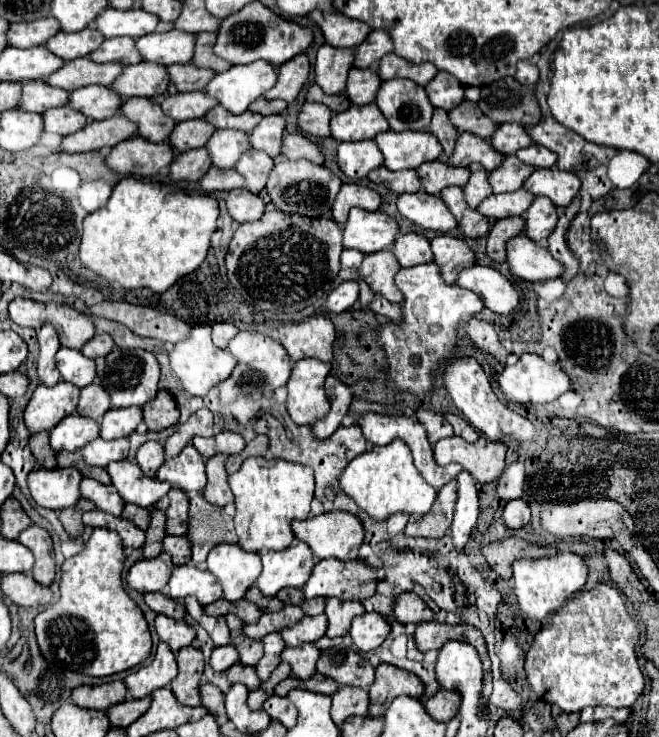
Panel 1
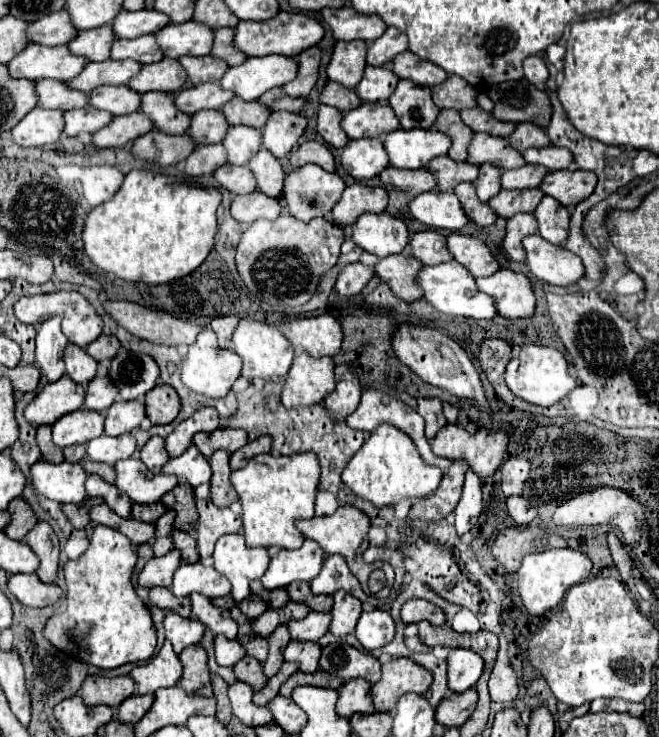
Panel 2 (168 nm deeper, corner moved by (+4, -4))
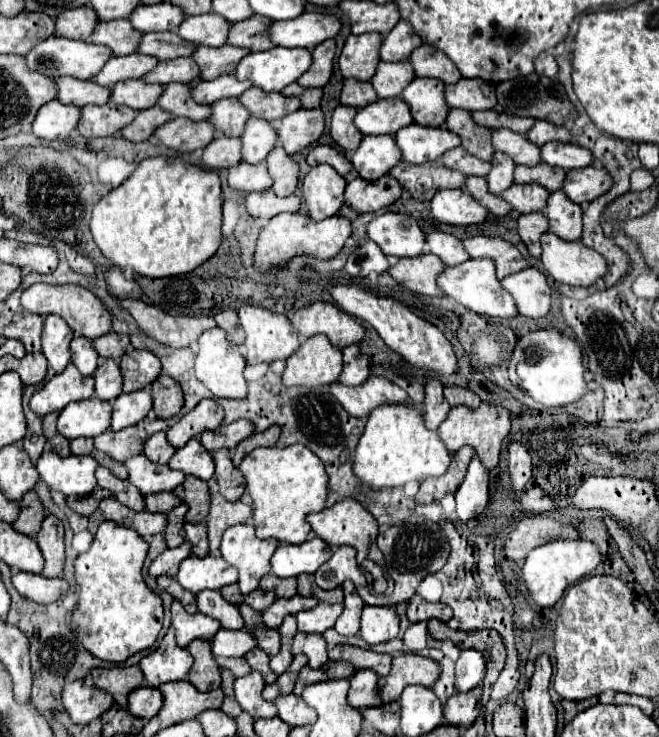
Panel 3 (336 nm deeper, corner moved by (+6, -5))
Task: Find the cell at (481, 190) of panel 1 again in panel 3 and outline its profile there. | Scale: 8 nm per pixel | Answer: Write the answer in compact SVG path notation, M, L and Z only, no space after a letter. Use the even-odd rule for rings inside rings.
M495 153L491 159L491 171L485 177L487 185L489 185L489 193L501 195L507 187L511 187L513 185L513 179L511 179L513 169L515 169L515 163L509 155Z

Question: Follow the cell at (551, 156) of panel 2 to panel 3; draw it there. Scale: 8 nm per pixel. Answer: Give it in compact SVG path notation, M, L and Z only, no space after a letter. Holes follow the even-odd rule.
M547 143L541 147L541 161L569 171L591 165L591 151L573 143Z

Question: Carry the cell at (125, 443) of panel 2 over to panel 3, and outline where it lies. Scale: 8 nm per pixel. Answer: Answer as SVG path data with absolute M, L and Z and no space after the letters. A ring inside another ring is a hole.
M127 427L121 431L105 431L105 433L97 435L93 441L95 441L97 451L107 453L115 461L125 461L129 457L143 453L145 439L147 439L147 435L143 429Z

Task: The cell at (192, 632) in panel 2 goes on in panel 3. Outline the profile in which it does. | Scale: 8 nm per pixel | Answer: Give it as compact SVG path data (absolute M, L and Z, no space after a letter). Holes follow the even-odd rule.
M173 601L171 605L171 625L175 627L179 647L187 647L193 639L209 639L219 631L219 623L215 623L215 619L203 613L189 615L179 601Z

